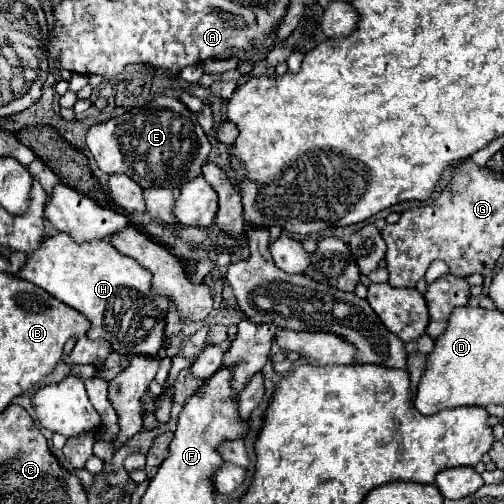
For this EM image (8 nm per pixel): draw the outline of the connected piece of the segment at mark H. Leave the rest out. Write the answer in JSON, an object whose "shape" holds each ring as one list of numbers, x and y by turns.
{"shape":[[64,232,44,238,40,248,26,256,24,266,14,276,40,286,82,312,92,324,88,338,108,340,118,354,156,356,164,344,168,302,150,294,152,274,132,258,116,252,108,240,76,244]]}

